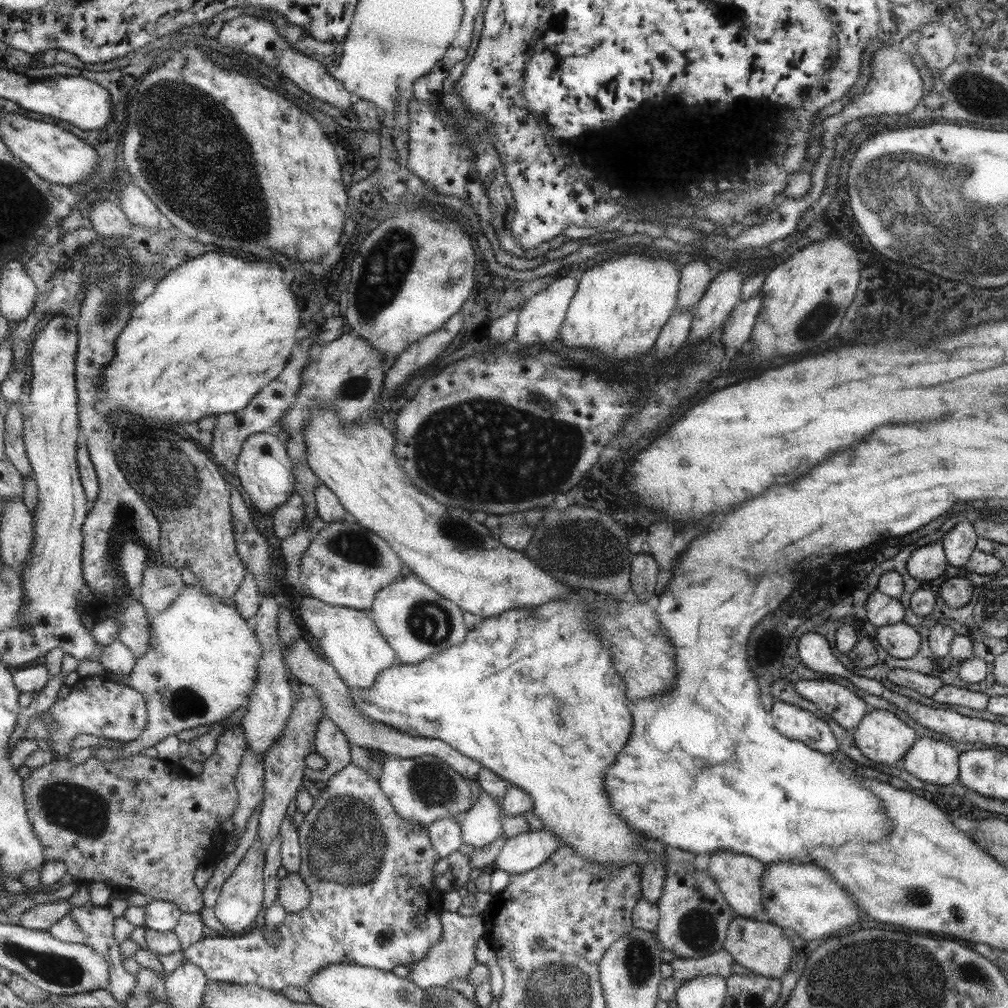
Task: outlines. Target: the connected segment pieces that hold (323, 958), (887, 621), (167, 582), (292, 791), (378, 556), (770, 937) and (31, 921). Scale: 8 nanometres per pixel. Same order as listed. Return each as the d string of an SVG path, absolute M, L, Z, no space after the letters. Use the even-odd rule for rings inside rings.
M349 763L347 768L343 768L343 771L339 770L330 781L326 782L326 787L321 791L320 796L316 795L313 808L306 812L305 820L297 826L302 847L302 866L298 873L310 888L310 903L301 912L288 914L285 922L275 928L269 929L264 926L262 929L254 929L240 937L217 937L209 933L200 943L182 950L186 963L198 964L206 972L209 982L258 984L261 988L275 990L275 992L281 992L287 986L289 988L305 988L310 978L321 968L329 966L330 963L356 964L389 972L393 966L399 966L399 964L407 966L409 962L417 962L422 959L434 942L441 939L442 926L439 926L441 892L435 886L432 875L433 866L438 862L439 856L434 852L428 831L422 824L399 816L389 798L378 786L378 782L373 780L365 770L355 765L355 763ZM270 930L276 930L280 934L277 946L271 946L267 940Z
M873 591L864 604L867 620L876 628L898 623L904 618L904 608L899 599L889 598Z
M153 559L146 562L144 579L137 596L147 609L149 616L163 612L180 595L187 584L183 582L179 570L169 563L158 563Z
M304 684L300 695L296 700L293 713L289 716L289 724L286 730L281 732L281 738L271 746L269 754L264 756L265 764L265 797L260 818L259 840L263 842L263 850L267 854L268 846L280 833L282 824L287 816L289 804L296 800L307 770L307 756L313 753L313 745L316 745L316 734L321 721L325 719L323 714L323 701L318 688Z
M347 519L329 523L311 541L301 558L300 579L316 599L368 612L378 590L400 575L401 565L398 553L382 537Z
M736 916L730 920L727 927L726 939L722 942L722 949L730 954L735 963L747 968L755 975L778 978L789 964L791 958L791 944L783 936L781 927L773 926L771 923L751 921L747 917ZM777 974L777 976L773 976Z
M67 899L41 903L25 911L18 924L29 930L48 931L61 918L70 915L71 908L73 905Z

